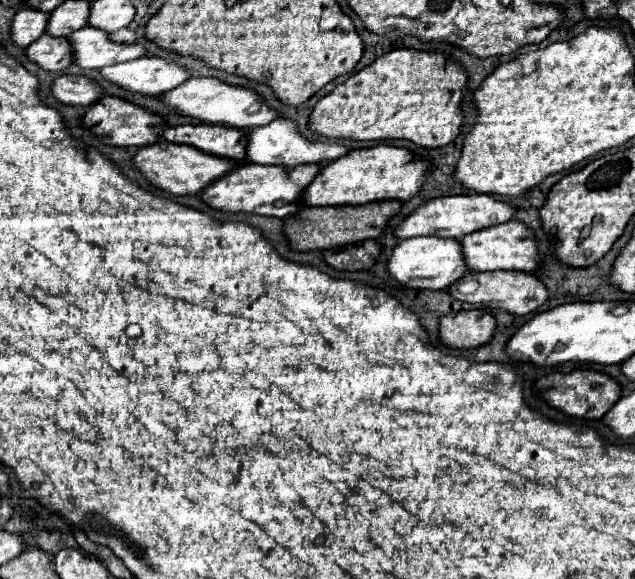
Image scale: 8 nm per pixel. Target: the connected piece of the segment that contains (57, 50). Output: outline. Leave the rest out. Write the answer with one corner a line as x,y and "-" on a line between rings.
46,33
36,43
26,47
26,57
52,73
72,65
72,49
68,49
68,41
62,37
48,37

